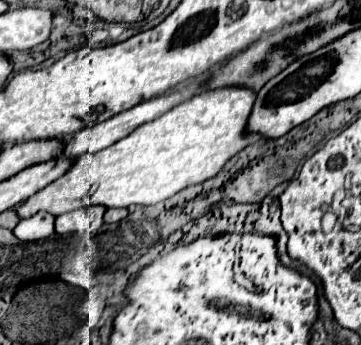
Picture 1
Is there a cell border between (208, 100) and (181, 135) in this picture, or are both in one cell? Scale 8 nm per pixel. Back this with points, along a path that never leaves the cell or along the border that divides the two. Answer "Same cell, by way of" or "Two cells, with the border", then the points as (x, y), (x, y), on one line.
Same cell, by way of (207, 100)

